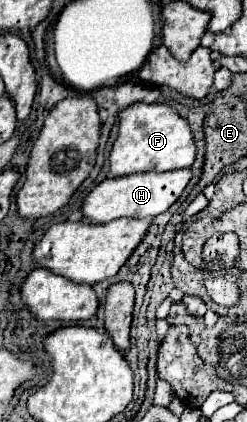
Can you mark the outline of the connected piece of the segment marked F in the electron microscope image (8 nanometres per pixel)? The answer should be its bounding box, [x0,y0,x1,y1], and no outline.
[110,103,196,177]

